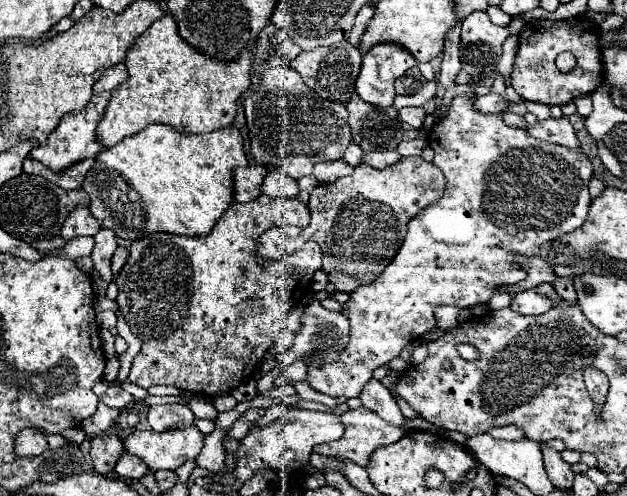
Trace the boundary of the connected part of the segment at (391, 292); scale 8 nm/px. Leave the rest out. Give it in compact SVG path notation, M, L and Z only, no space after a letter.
M457 96L457 98L453 98L447 116L443 118L443 122L439 120L431 128L427 140L429 140L429 146L435 152L433 164L445 176L445 192L443 192L443 196L435 204L423 208L417 216L413 216L413 220L407 226L407 236L405 236L403 246L399 248L397 256L387 264L387 268L381 272L379 280L375 280L371 284L365 284L365 286L359 286L355 292L349 294L349 300L343 304L343 310L341 310L341 314L351 324L351 336L349 336L349 344L347 344L345 352L339 354L337 362L323 362L321 366L313 364L307 370L307 376L305 376L305 382L311 388L315 388L317 392L323 392L323 394L335 396L335 398L339 398L339 396L343 396L343 398L359 396L363 386L373 378L373 370L375 368L385 366L385 364L389 364L389 360L399 356L399 352L411 342L411 338L423 336L423 334L427 334L429 330L433 330L437 326L437 322L435 322L435 308L437 306L449 304L449 306L469 308L469 306L475 306L475 304L485 304L493 296L493 288L495 286L499 286L499 284L517 284L517 282L521 282L527 276L515 264L515 260L513 260L515 256L537 256L543 242L555 240L555 238L559 238L559 236L563 236L567 232L573 232L573 230L577 230L587 220L587 210L589 210L589 204L591 204L591 196L589 196L589 190L587 190L587 184L591 180L591 162L589 162L589 158L585 156L583 150L575 152L575 150L569 150L569 148L563 148L563 146L555 146L555 144L547 144L547 142L535 140L533 136L527 136L525 130L515 128L515 126L507 126L505 120L499 114L483 114L483 112L475 110L471 96Z

